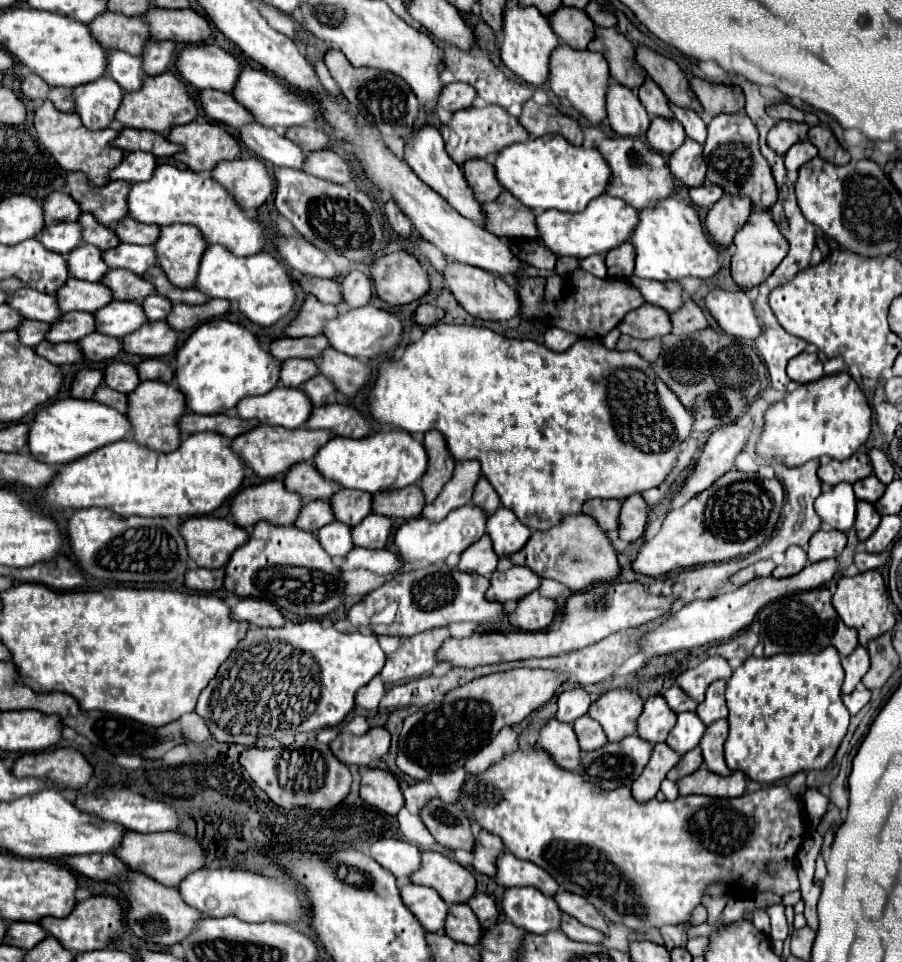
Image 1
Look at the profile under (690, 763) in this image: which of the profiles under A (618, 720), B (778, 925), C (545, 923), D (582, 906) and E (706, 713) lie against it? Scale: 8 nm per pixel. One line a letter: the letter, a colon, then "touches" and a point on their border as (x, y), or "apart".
A: apart
B: apart
C: apart
D: apart
E: apart

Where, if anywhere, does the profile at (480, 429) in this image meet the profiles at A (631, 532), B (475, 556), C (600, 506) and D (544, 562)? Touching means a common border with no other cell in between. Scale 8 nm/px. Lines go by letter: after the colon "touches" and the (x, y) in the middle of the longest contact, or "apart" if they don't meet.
A: touches (630, 495)
B: apart
C: touches (600, 498)
D: touches (557, 524)

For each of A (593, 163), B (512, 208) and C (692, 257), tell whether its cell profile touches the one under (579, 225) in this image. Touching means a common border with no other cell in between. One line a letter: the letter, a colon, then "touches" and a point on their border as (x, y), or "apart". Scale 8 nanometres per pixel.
A: touches (568, 211)
B: touches (535, 226)
C: touches (635, 225)

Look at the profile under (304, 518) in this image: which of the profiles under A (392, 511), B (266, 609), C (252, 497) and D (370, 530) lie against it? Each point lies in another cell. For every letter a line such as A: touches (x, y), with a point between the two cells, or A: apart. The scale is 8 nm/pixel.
A: apart
B: apart
C: touches (298, 513)
D: apart

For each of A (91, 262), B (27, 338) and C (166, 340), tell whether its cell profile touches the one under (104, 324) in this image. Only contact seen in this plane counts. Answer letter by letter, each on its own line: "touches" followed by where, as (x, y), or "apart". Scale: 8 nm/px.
A: apart
B: apart
C: touches (134, 329)

